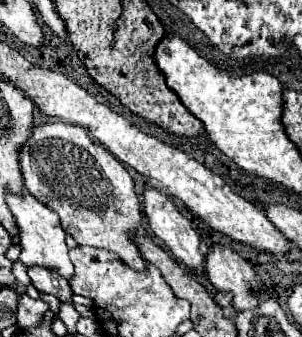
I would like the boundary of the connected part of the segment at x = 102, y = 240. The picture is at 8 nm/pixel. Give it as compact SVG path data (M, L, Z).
M65 122L35 126L33 136L25 142L25 146L21 150L19 162L21 162L21 170L23 170L23 178L25 178L25 188L39 202L43 202L45 206L49 206L51 210L55 210L59 214L61 226L63 226L63 208L65 208L65 214L67 214L71 226L63 226L63 230L69 232L79 246L95 246L95 248L109 250L109 252L117 254L123 260L123 264L131 266L133 270L147 270L147 262L141 256L141 252L135 244L135 238L133 238L143 220L141 202L135 194L135 182L133 182L131 174L127 172L127 168L109 150L105 150L103 146L95 144L89 138L85 128L71 126Z

